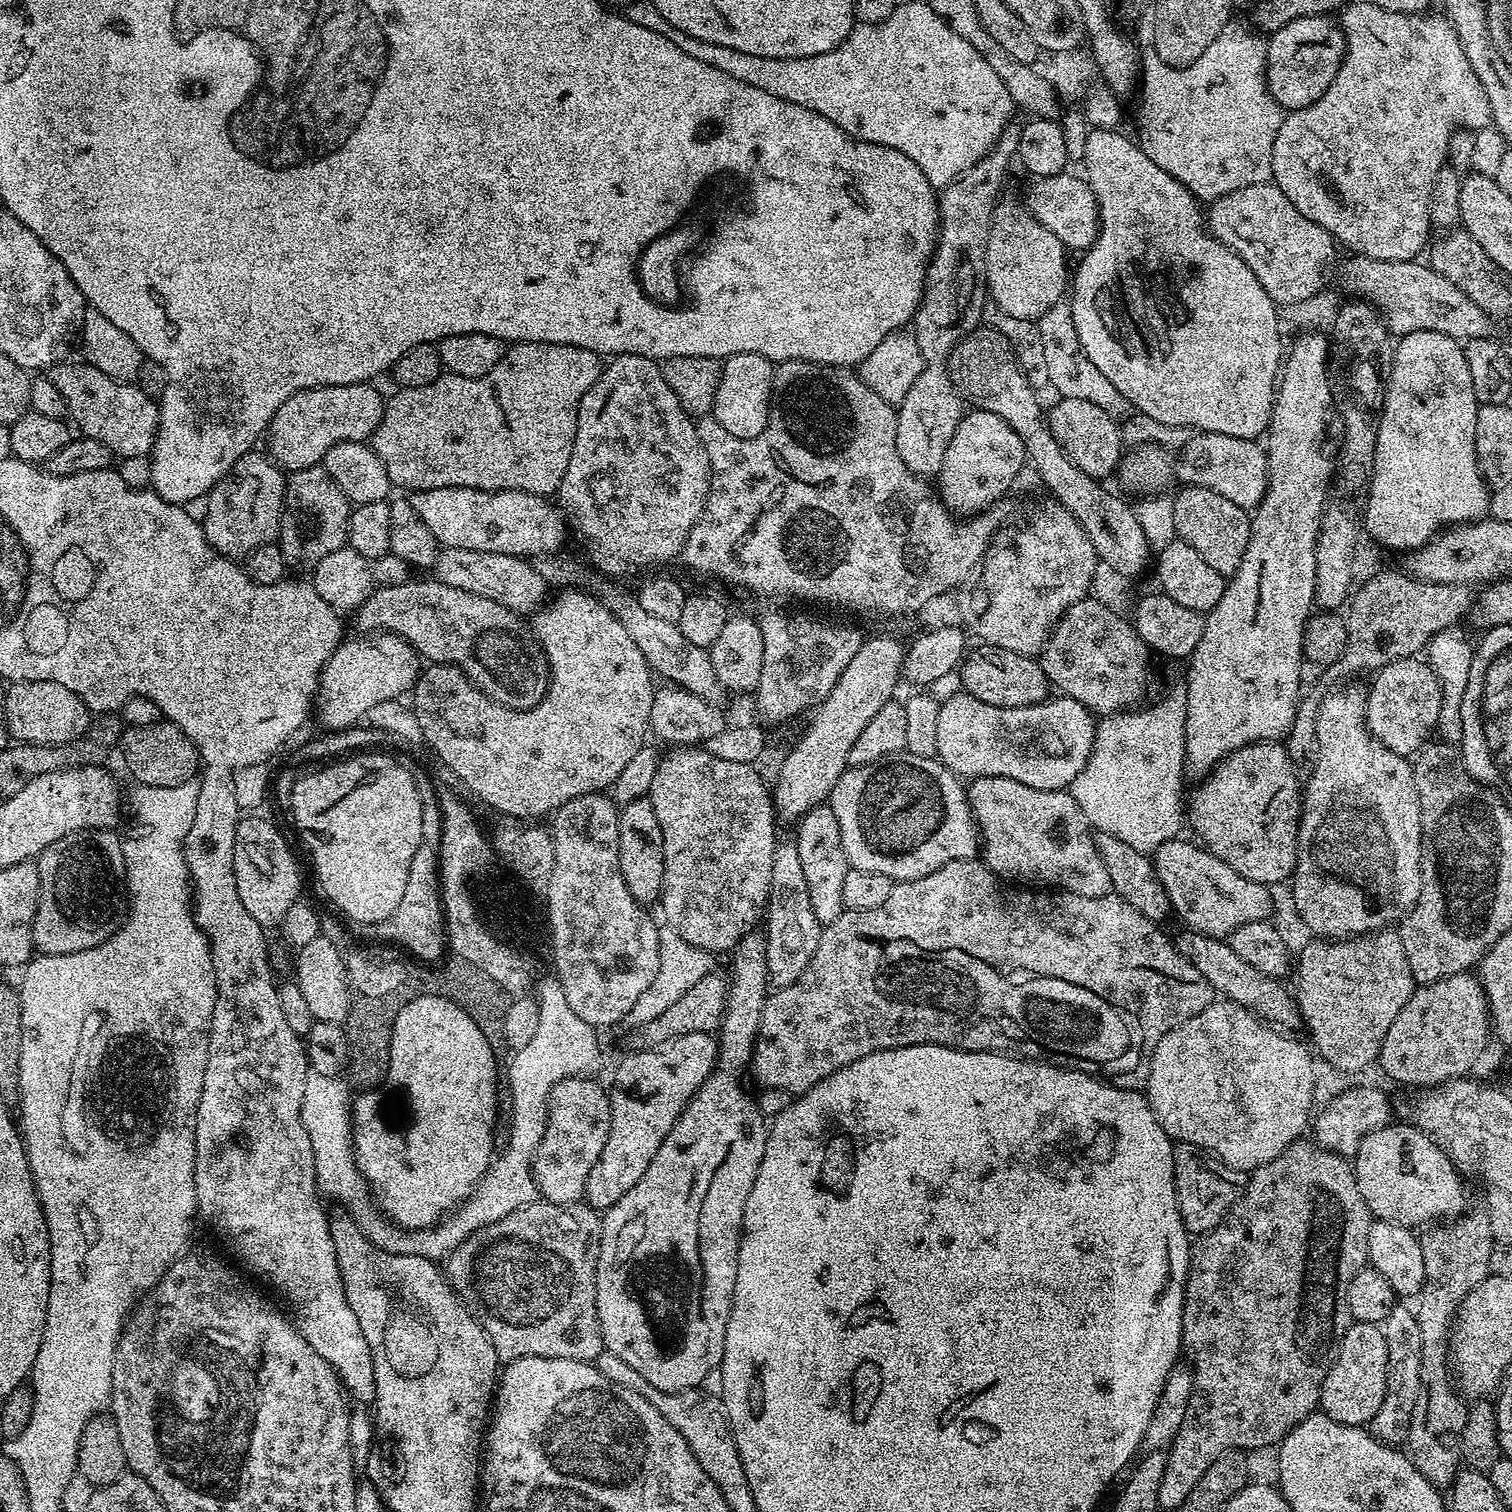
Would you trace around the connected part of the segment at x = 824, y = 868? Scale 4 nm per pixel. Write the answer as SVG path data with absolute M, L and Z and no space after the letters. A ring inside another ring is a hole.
M827 803L811 808L800 817L798 827L794 841L802 860L803 873L806 874L811 905L821 924L829 924L846 911L842 902L842 882L850 865L842 846L842 830L838 830L838 818L834 818L834 810Z

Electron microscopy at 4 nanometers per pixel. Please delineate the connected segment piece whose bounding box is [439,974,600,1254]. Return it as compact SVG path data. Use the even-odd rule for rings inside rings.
M549 974L535 981L535 999L540 1002L540 1017L538 1018L538 1030L534 1033L534 1039L527 1046L515 1049L512 1065L508 1068L508 1092L512 1095L512 1129L508 1132L508 1145L504 1153L493 1159L488 1167L488 1173L483 1180L488 1184L496 1184L496 1196L492 1196L490 1186L478 1186L460 1207L440 1221L444 1227L444 1254L453 1252L464 1240L469 1240L480 1228L487 1224L498 1222L501 1217L518 1210L522 1206L533 1203L537 1199L538 1189L536 1180L532 1177L532 1163L536 1157L538 1146L546 1134L548 1125L548 1099L558 1082L562 1082L571 1076L591 1077L600 1068L600 1040L596 1037L597 1029L591 1024L582 1022L574 1010L570 1010L570 1002L566 1002L566 994L555 975Z

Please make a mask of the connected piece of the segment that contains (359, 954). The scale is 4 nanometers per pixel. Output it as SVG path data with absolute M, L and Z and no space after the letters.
M384 942L364 947L368 948L356 948L344 956L352 1001L342 1027L348 1043L346 1080L353 1089L372 1088L387 1077L392 1023L400 1013L400 1005L410 1003L415 996L435 994L452 1000L466 1014L470 1014L470 1018L474 1018L478 1030L482 1030L482 1038L490 1042L494 1055L503 1057L503 1052L506 1052L504 1023L510 996L502 986L498 986L498 982L494 982L494 978L490 978L490 974L459 958L452 958L441 972L435 972L432 969L435 967L409 958L399 947Z

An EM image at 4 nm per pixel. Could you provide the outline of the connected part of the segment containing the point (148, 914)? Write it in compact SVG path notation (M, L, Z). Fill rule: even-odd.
M160 836L158 840L152 838L146 844L132 844L132 876L130 870L124 870L126 881L126 896L130 901L127 910L127 919L116 929L116 933L106 942L94 946L90 950L82 950L74 954L62 954L61 956L41 956L37 955L23 969L24 981L18 984L18 993L21 1004L21 1044L20 1044L20 1104L18 1107L18 1124L22 1129L24 1138L24 1152L28 1156L28 1165L32 1171L32 1181L36 1183L36 1195L40 1197L40 1209L44 1211L44 1221L48 1227L48 1237L52 1247L52 1261L50 1262L50 1298L48 1299L48 1309L46 1310L46 1322L44 1323L44 1337L42 1346L38 1350L38 1358L34 1362L30 1373L30 1389L33 1394L33 1413L30 1414L30 1422L26 1428L11 1441L12 1453L10 1459L20 1472L24 1480L24 1490L27 1495L31 1492L65 1492L69 1491L72 1476L77 1475L76 1455L78 1446L82 1438L82 1430L86 1422L90 1422L92 1416L99 1416L109 1407L112 1398L112 1360L116 1356L116 1341L120 1335L120 1330L128 1319L129 1312L132 1311L137 1300L148 1292L155 1284L163 1278L166 1269L174 1263L179 1256L189 1247L188 1235L192 1232L192 1215L197 1215L196 1207L196 1187L194 1186L194 1162L196 1161L196 1107L202 1098L202 1078L204 1077L204 1058L208 1055L208 1026L214 1014L214 1002L216 1001L216 979L212 969L212 950L208 946L208 937L201 932L196 924L196 917L190 911L190 881L188 879L188 867L184 861L184 846L178 846L176 852L172 852L172 836ZM32 1059L38 1060L56 1060L57 1064L28 1064Z

